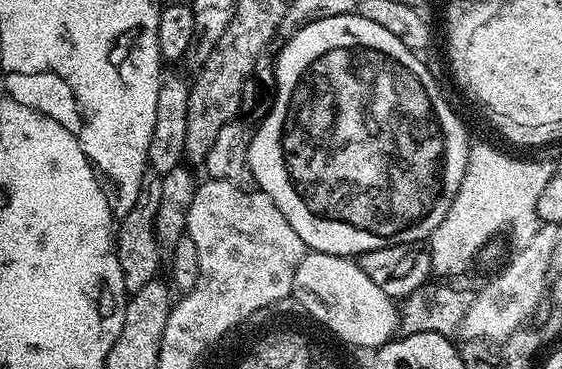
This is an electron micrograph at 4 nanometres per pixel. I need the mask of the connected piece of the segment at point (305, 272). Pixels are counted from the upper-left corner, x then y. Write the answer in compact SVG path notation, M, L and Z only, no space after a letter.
M310 251L300 261L297 275L297 293L302 303L331 323L334 330L356 343L378 343L382 339L395 338L399 330L399 308L389 299L384 289L379 289L369 279L353 258L345 255L329 255Z

